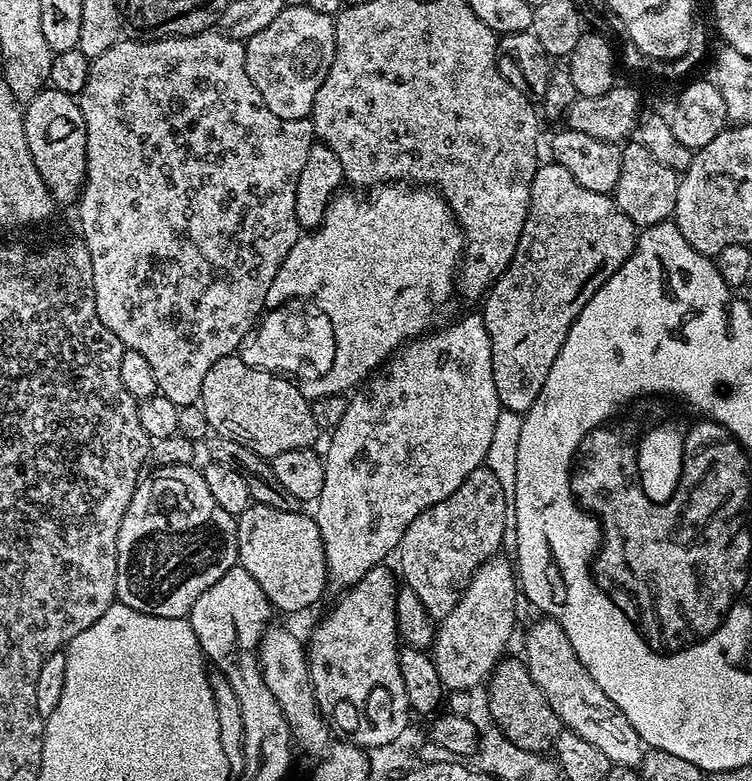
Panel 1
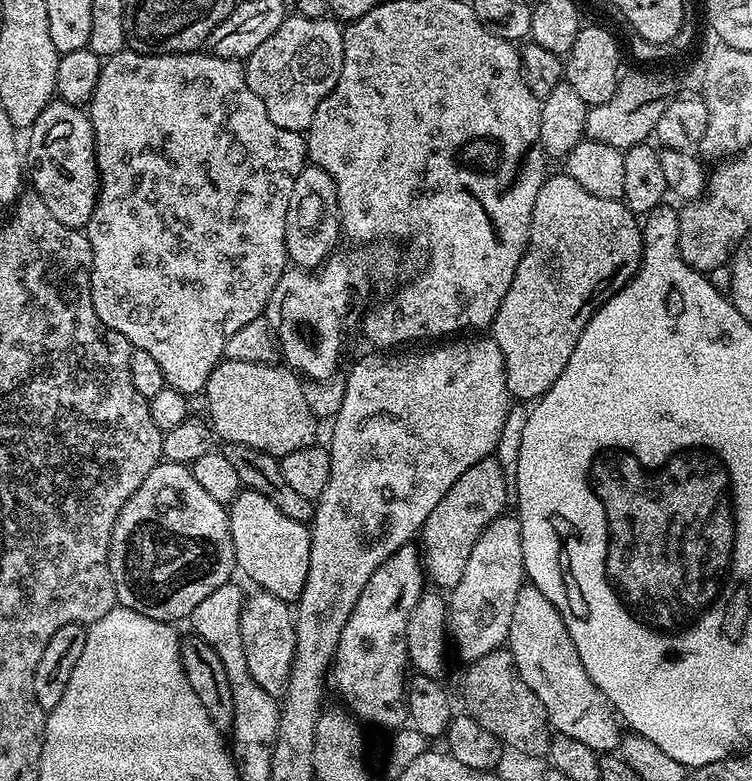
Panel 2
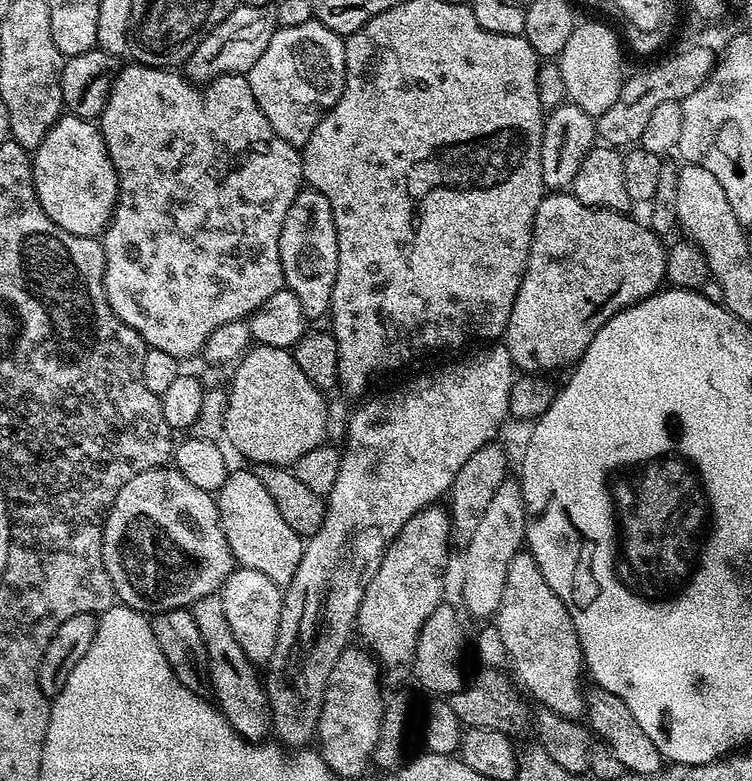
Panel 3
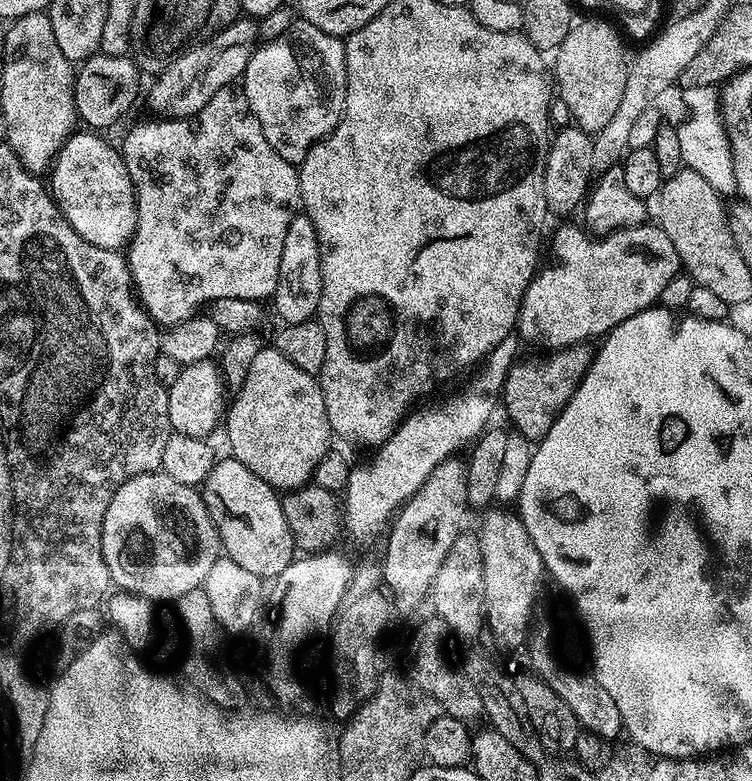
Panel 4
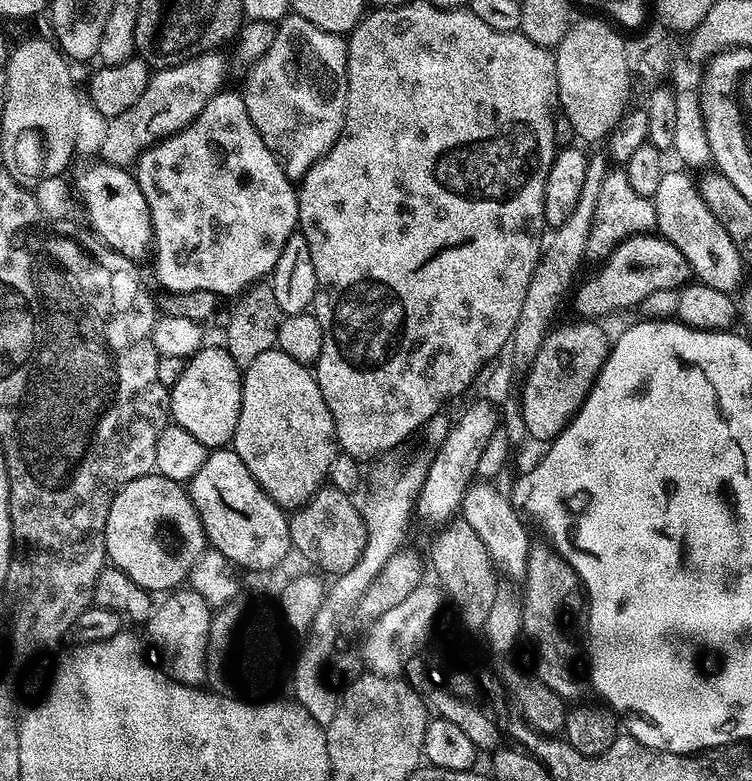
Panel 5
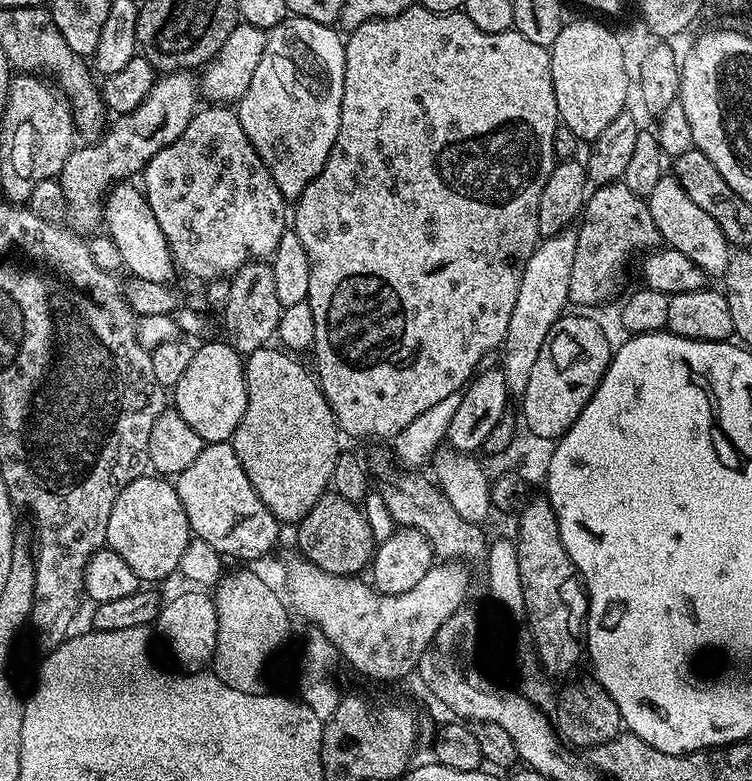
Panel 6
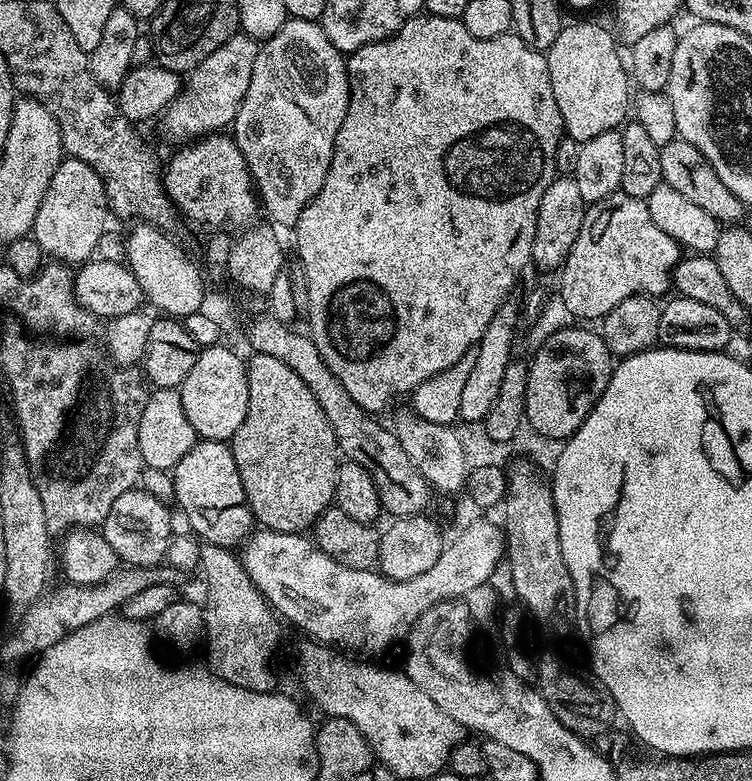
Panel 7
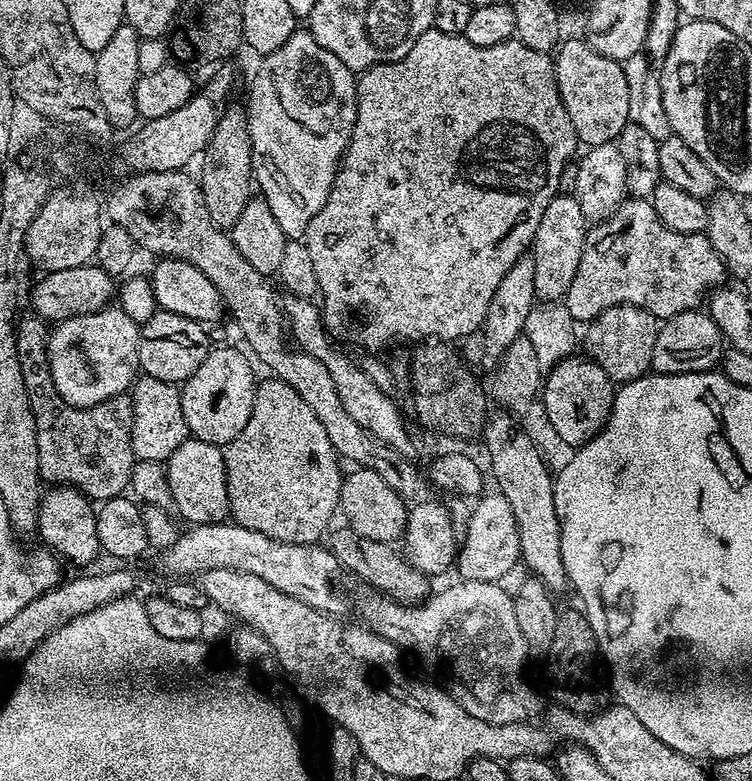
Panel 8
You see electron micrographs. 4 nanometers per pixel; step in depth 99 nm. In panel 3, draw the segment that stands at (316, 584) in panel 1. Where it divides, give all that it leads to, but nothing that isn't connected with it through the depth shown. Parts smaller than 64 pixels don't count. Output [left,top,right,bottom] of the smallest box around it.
[216,471,305,586]

